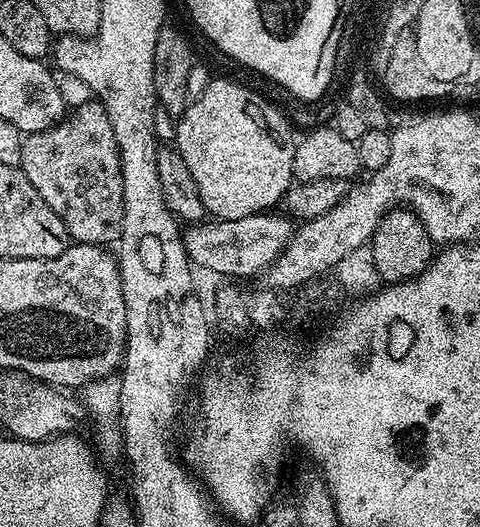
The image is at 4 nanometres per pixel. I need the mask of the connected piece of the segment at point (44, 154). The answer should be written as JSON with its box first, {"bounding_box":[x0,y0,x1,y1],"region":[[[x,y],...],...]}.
{"bounding_box":[20,102,125,245],"region":[[[92,102],[83,104],[56,127],[26,134],[20,169],[63,221],[74,244],[110,245],[120,240],[125,212],[121,151],[109,115],[100,102]]]}

